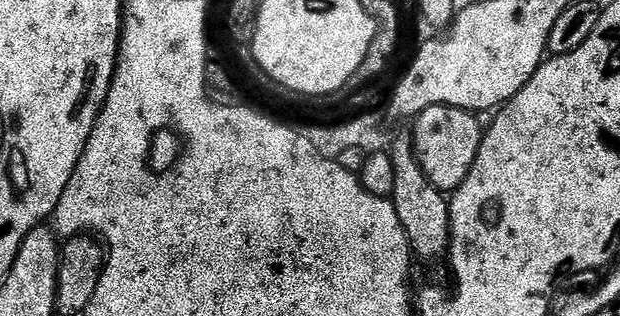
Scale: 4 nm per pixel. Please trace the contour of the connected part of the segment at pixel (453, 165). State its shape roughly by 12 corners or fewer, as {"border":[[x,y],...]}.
{"border":[[431,106],[416,116],[413,149],[440,192],[475,166],[483,124]]}

